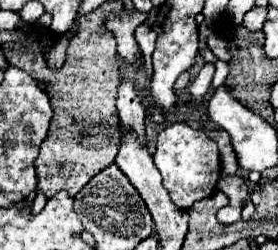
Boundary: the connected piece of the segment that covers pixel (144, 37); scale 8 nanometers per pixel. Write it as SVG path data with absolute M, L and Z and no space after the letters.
M138 26L136 30L136 40L142 48L142 54L144 55L144 68L146 75L151 79L153 74L152 65L152 53L154 52L154 42L156 42L156 34L148 28L148 26Z

